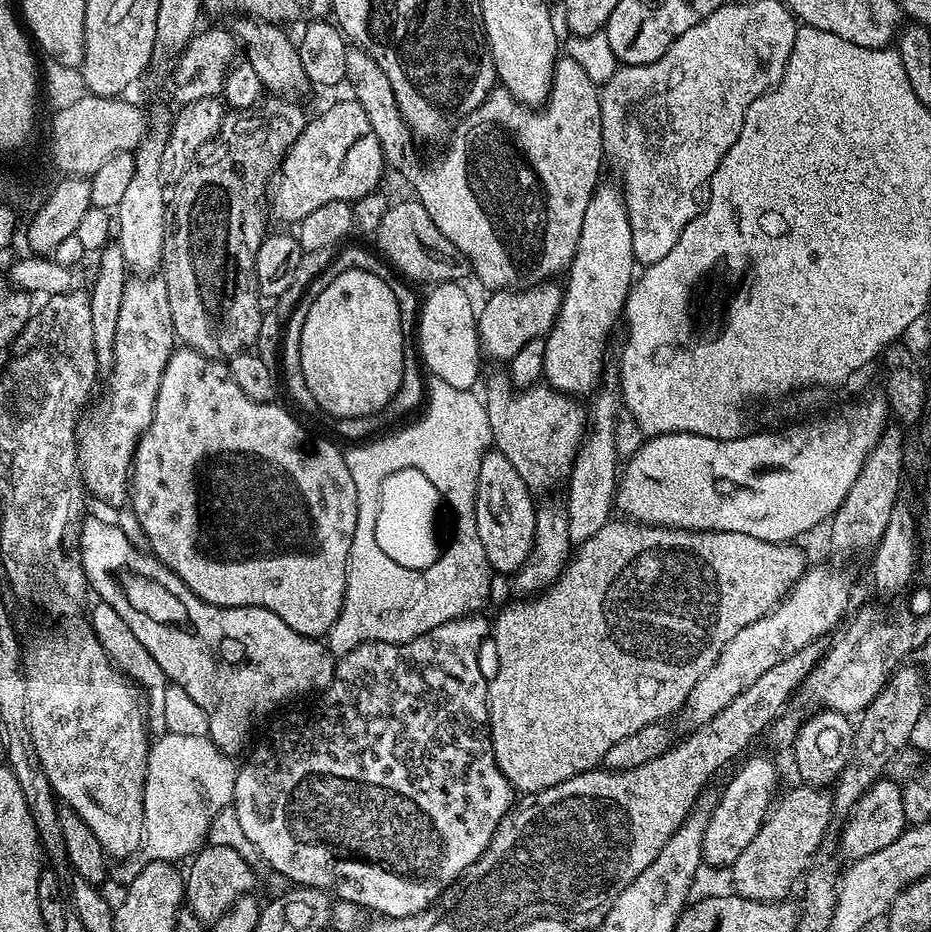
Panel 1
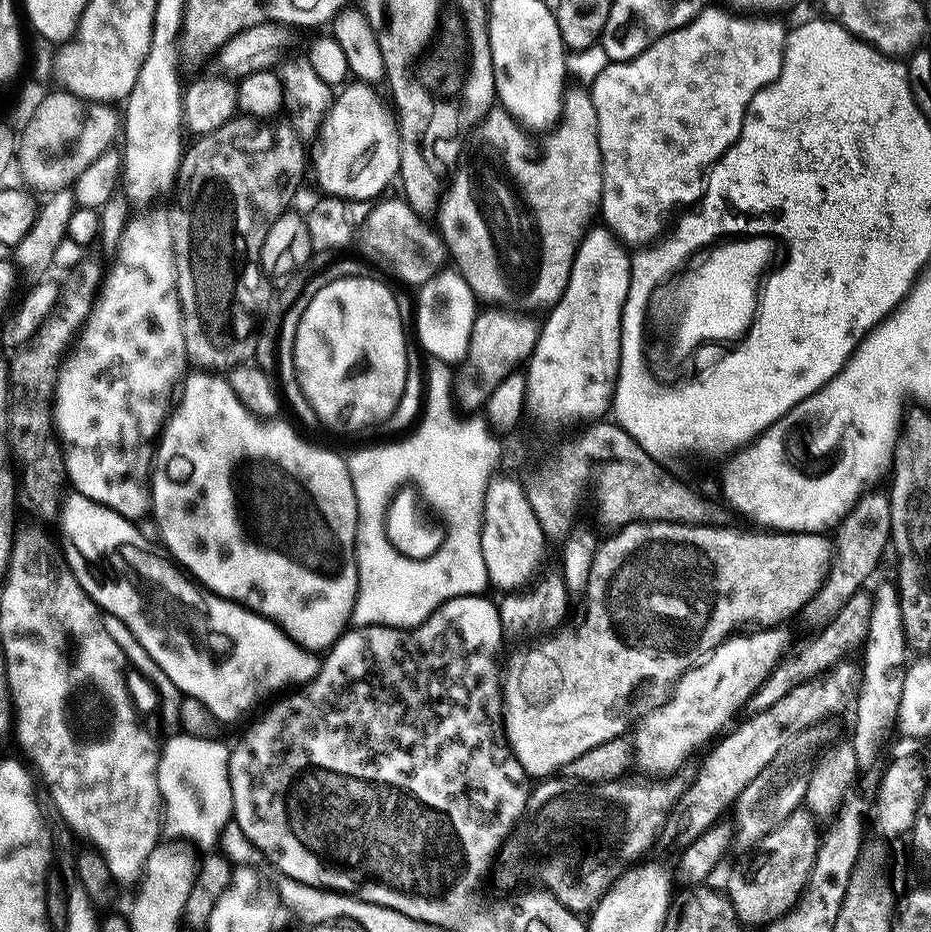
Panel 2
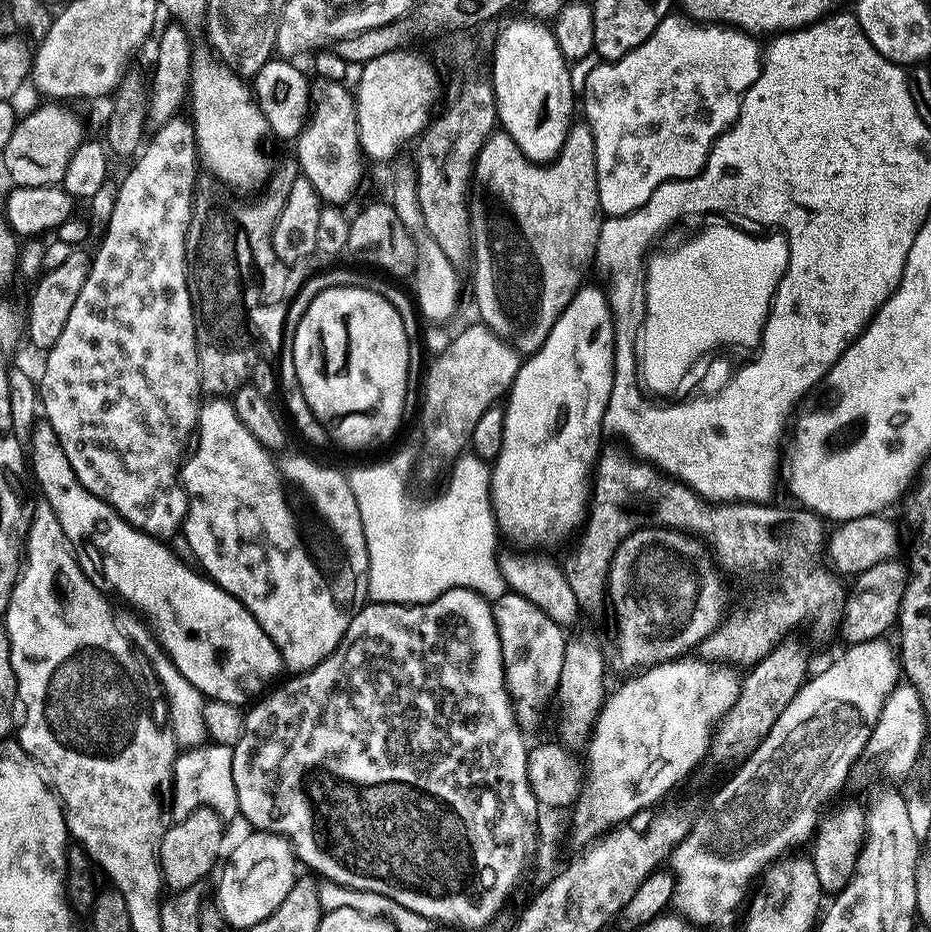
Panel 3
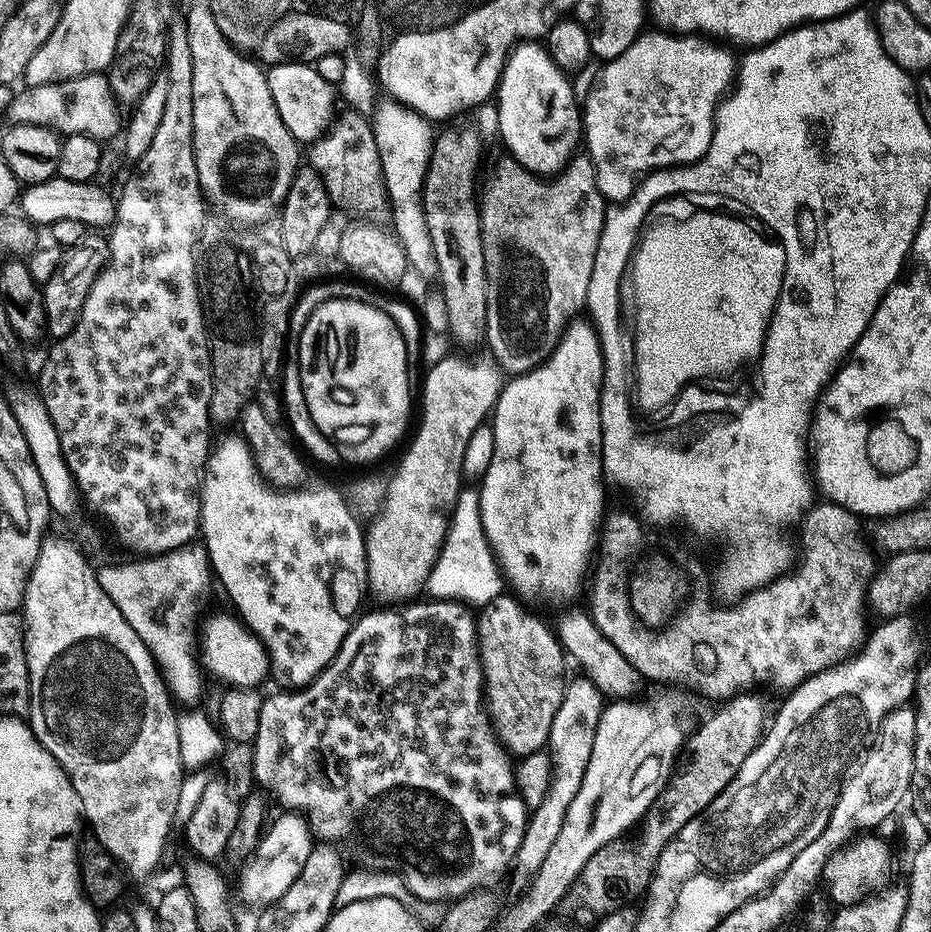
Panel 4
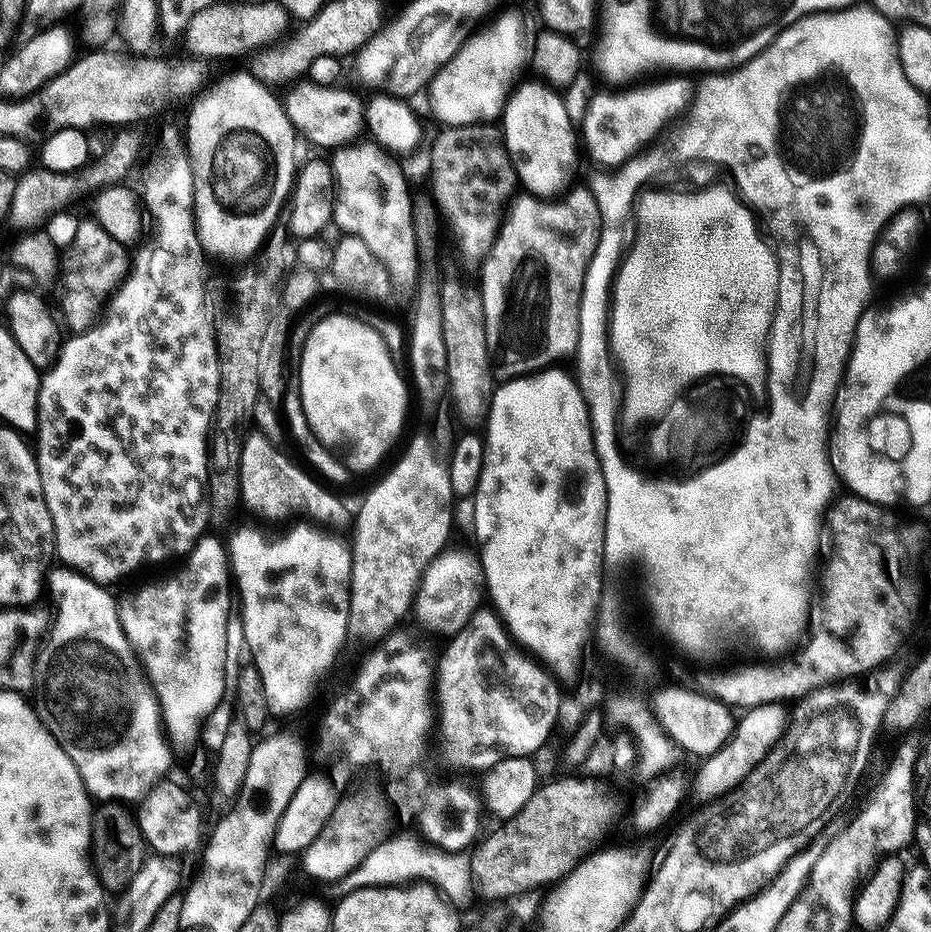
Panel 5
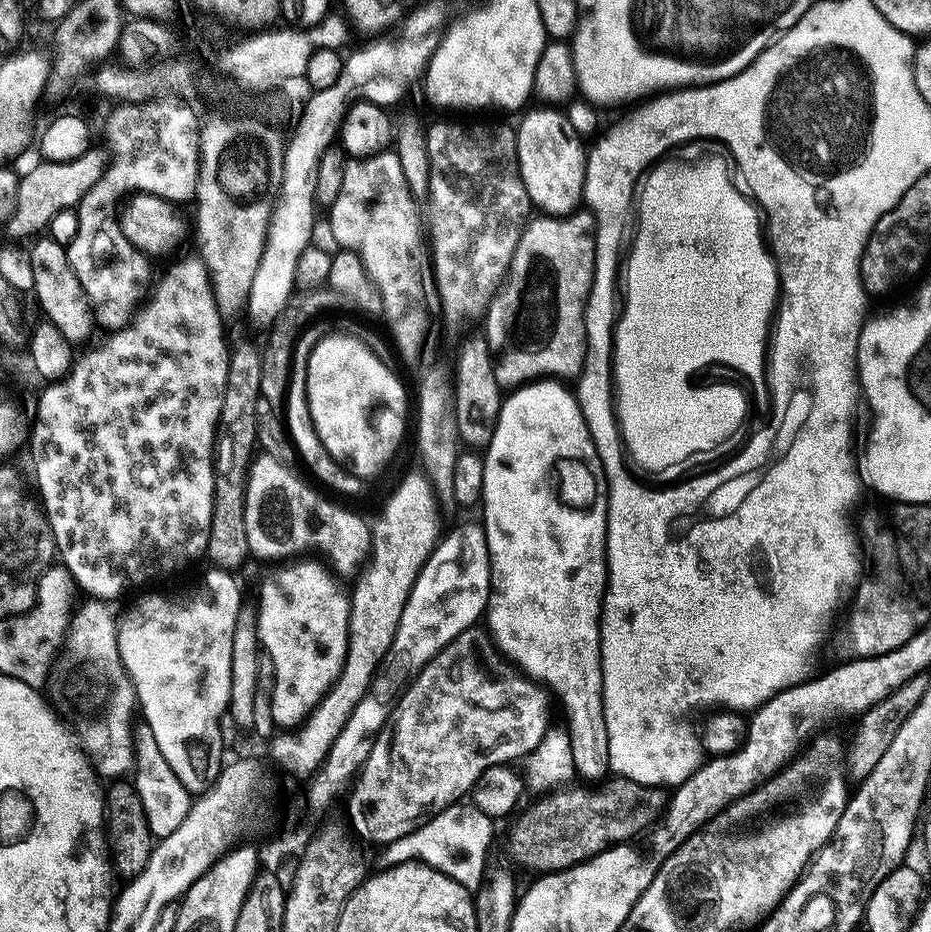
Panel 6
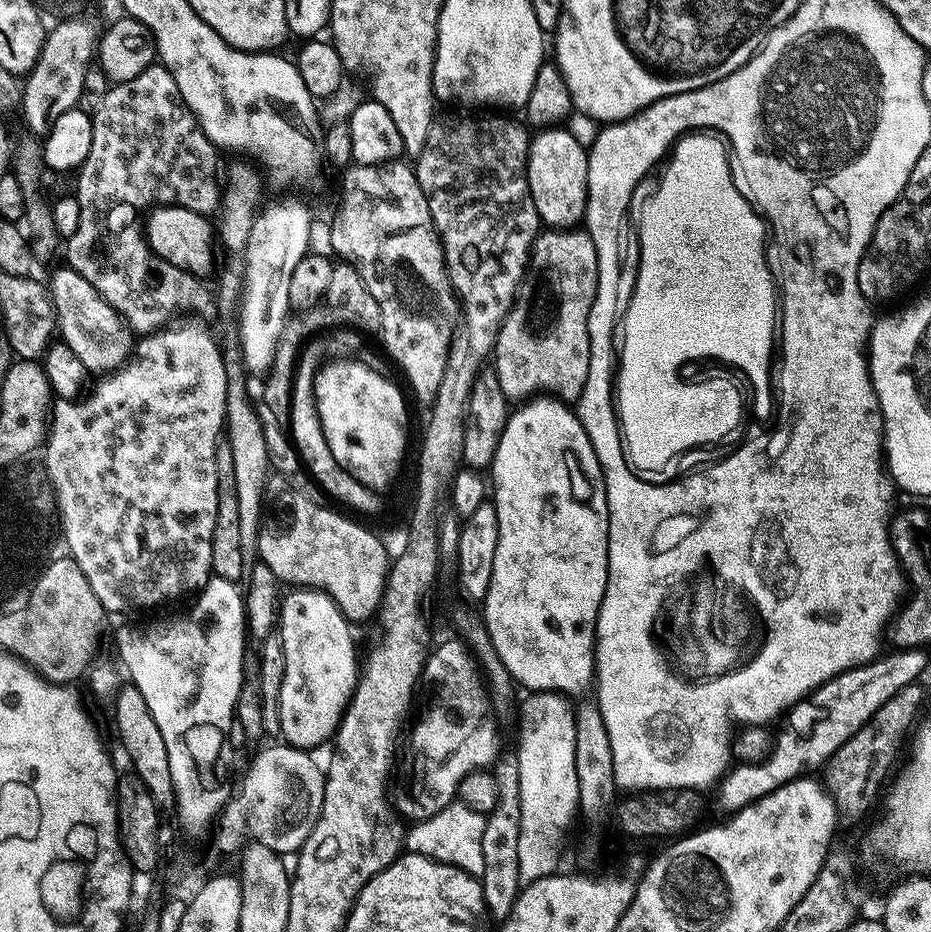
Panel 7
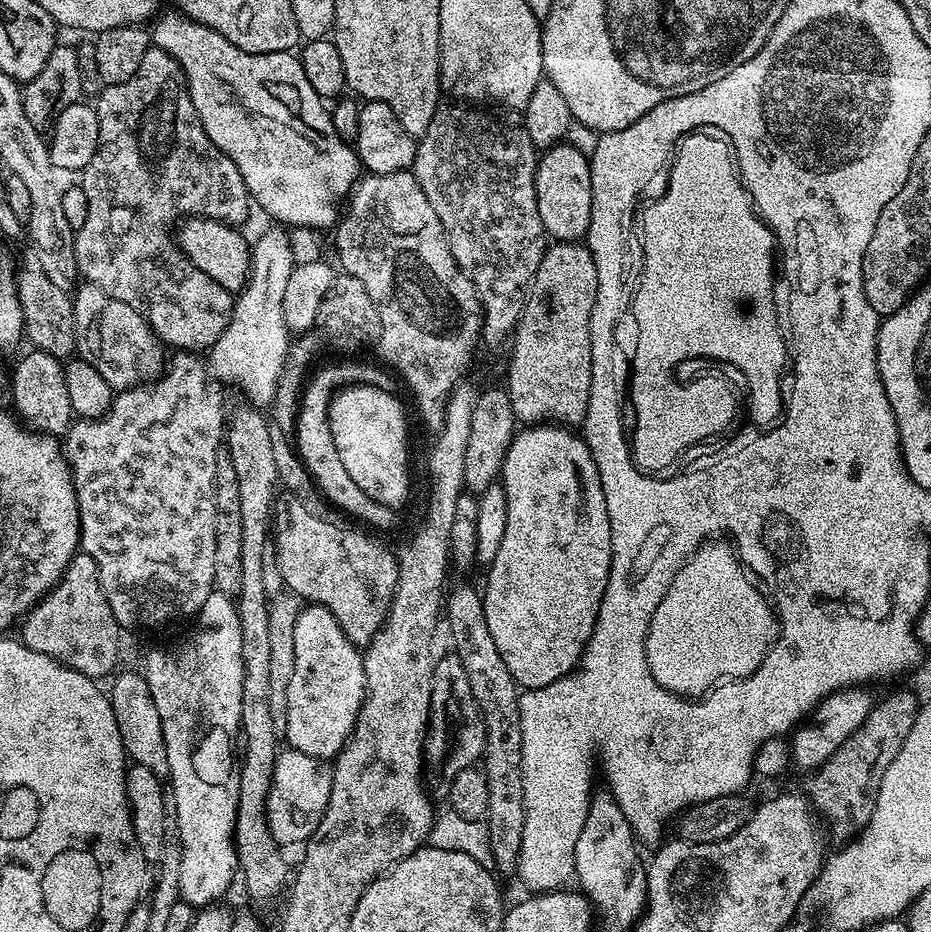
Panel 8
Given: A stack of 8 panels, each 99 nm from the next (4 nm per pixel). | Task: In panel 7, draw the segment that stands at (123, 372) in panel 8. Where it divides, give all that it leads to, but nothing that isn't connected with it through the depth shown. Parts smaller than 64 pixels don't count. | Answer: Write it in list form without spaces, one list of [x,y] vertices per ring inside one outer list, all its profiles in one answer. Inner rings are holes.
[[[61,266],[53,274],[51,271],[48,291],[59,337],[81,359],[89,373],[104,374],[121,367],[131,355],[134,338],[123,319],[102,299],[94,286],[73,268]]]

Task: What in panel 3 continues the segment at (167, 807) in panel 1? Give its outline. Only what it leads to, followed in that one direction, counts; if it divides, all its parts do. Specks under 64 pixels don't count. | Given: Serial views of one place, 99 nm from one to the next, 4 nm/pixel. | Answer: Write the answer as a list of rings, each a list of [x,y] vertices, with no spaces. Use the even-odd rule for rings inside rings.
[[[206,742],[181,751],[176,758],[172,773],[172,817],[184,821],[190,814],[206,809],[230,822],[239,815],[237,791],[234,789],[232,749]]]

